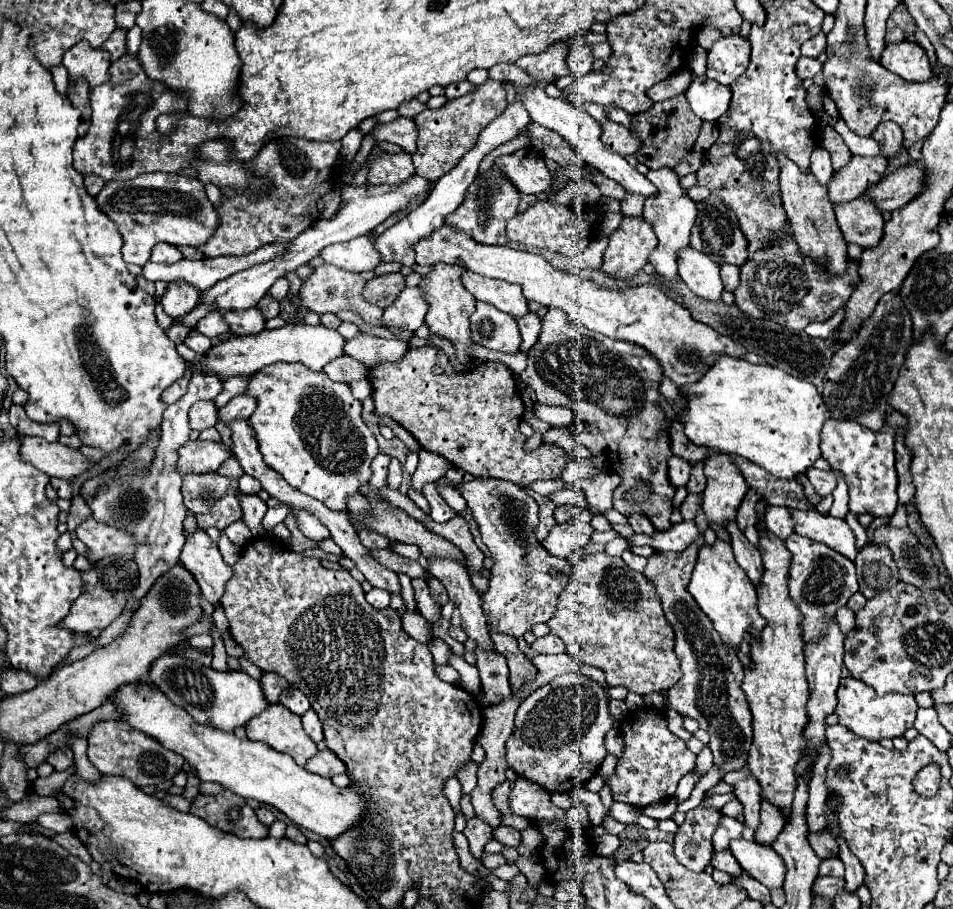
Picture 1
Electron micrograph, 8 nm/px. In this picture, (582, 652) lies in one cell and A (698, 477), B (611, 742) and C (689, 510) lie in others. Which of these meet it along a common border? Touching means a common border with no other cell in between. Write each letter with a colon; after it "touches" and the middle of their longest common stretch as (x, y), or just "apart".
A: apart
B: apart
C: apart

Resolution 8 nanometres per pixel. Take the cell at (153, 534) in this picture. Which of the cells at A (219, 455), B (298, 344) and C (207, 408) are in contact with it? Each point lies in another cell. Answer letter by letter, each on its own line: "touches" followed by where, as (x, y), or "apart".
A: touches (177, 457)
B: touches (211, 372)
C: touches (190, 408)

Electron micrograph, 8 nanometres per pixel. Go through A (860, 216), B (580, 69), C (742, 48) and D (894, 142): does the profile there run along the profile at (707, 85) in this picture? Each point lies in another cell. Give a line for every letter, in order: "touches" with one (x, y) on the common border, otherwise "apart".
A: apart
B: apart
C: touches (716, 80)
D: apart

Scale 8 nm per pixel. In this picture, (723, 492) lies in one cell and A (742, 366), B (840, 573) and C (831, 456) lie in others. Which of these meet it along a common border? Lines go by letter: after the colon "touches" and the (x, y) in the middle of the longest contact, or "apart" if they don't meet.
A: touches (721, 452)
B: apart
C: apart

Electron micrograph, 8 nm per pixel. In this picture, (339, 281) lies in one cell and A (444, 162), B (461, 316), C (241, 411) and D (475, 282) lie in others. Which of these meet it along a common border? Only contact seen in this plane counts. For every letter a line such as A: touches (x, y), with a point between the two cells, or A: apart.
A: apart
B: apart
C: apart
D: apart

